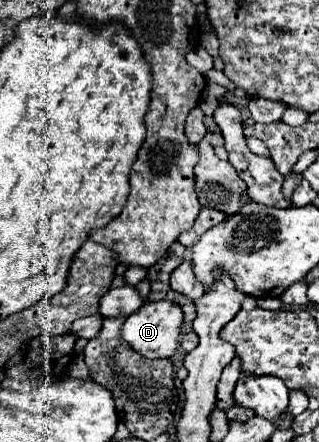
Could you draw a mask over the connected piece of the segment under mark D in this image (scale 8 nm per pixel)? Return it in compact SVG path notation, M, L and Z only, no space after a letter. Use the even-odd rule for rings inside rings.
M160 300L160 302L146 302L142 308L138 308L134 314L126 318L122 324L122 338L142 356L148 358L170 358L180 344L180 330L182 330L184 314L182 308L174 302Z

